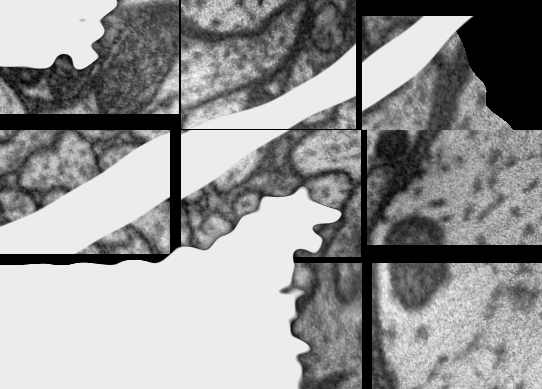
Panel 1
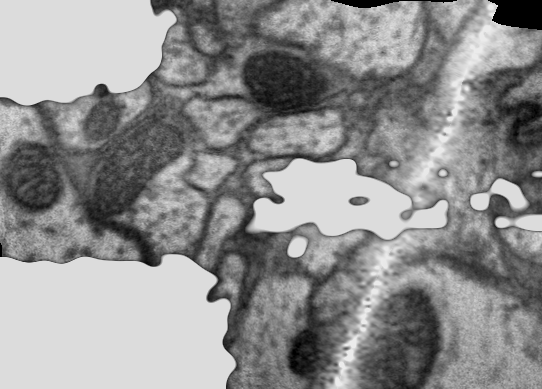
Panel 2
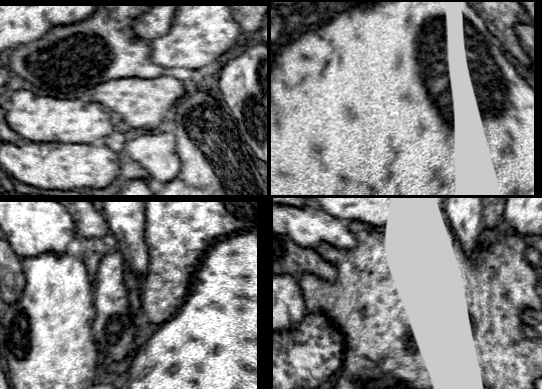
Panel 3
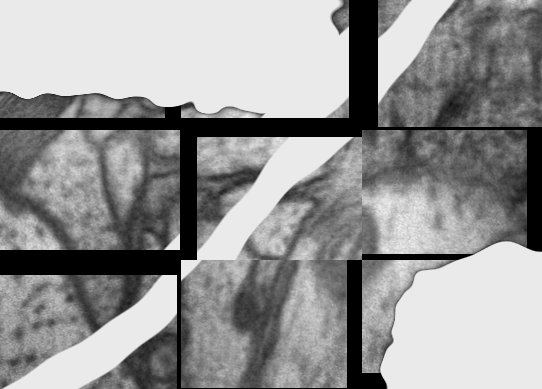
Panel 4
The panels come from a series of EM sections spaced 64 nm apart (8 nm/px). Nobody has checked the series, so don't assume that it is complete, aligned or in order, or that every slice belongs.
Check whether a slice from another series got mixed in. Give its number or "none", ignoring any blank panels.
none

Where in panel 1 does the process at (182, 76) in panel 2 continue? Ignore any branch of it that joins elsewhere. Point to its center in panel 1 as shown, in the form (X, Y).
(71, 163)

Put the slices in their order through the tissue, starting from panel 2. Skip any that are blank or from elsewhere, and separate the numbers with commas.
2, 3, 4, 1

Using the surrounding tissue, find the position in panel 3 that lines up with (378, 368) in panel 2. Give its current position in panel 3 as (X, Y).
(497, 93)

